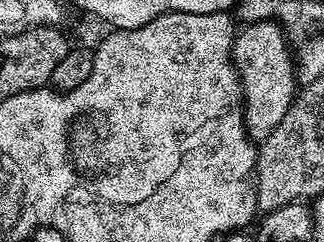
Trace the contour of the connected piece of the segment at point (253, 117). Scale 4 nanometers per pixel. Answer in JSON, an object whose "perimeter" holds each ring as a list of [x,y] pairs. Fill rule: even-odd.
{"perimeter":[[[275,20],[247,23],[232,45],[232,63],[244,93],[244,127],[253,143],[262,143],[282,124],[282,116],[286,116],[298,93],[294,55],[280,23]]]}

